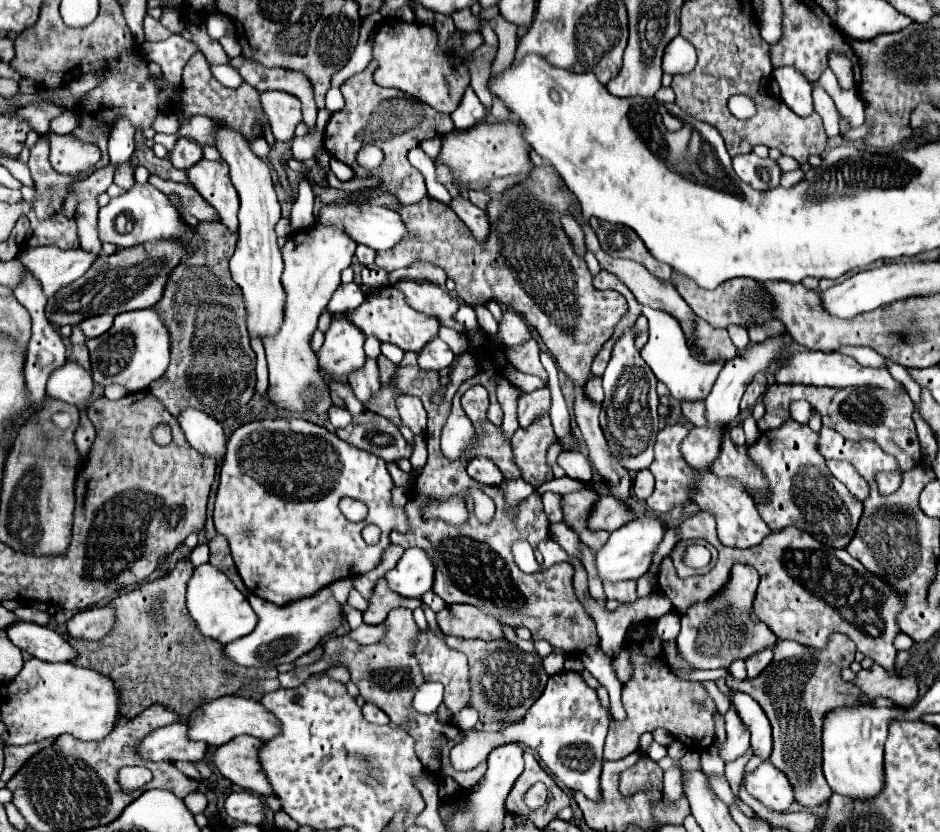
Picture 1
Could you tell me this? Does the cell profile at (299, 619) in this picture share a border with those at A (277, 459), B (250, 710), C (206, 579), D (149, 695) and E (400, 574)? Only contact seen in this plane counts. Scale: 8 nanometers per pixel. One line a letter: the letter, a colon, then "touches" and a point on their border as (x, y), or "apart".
A: touches (289, 601)
B: apart
C: touches (254, 626)
D: touches (244, 665)
E: apart

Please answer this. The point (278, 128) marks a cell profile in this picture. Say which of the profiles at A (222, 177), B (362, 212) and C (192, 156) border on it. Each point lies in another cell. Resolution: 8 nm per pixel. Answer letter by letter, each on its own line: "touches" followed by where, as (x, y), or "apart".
A: apart
B: apart
C: apart

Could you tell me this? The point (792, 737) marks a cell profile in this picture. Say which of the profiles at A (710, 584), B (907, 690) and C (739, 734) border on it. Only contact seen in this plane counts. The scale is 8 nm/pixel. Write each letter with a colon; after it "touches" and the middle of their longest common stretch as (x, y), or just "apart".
A: touches (826, 642)
B: touches (861, 691)
C: apart

